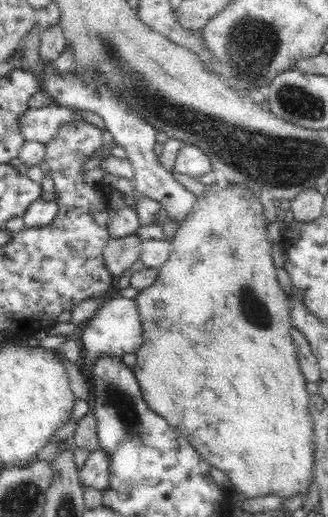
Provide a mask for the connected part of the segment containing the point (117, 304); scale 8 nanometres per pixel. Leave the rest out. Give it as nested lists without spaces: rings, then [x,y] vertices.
[[[118,295],[118,297],[104,302],[103,306],[100,306],[89,319],[83,322],[79,329],[80,335],[76,338],[83,352],[92,353],[96,358],[102,358],[102,356],[120,357],[124,352],[131,353],[139,348],[143,341],[141,330],[135,302],[133,299]]]

